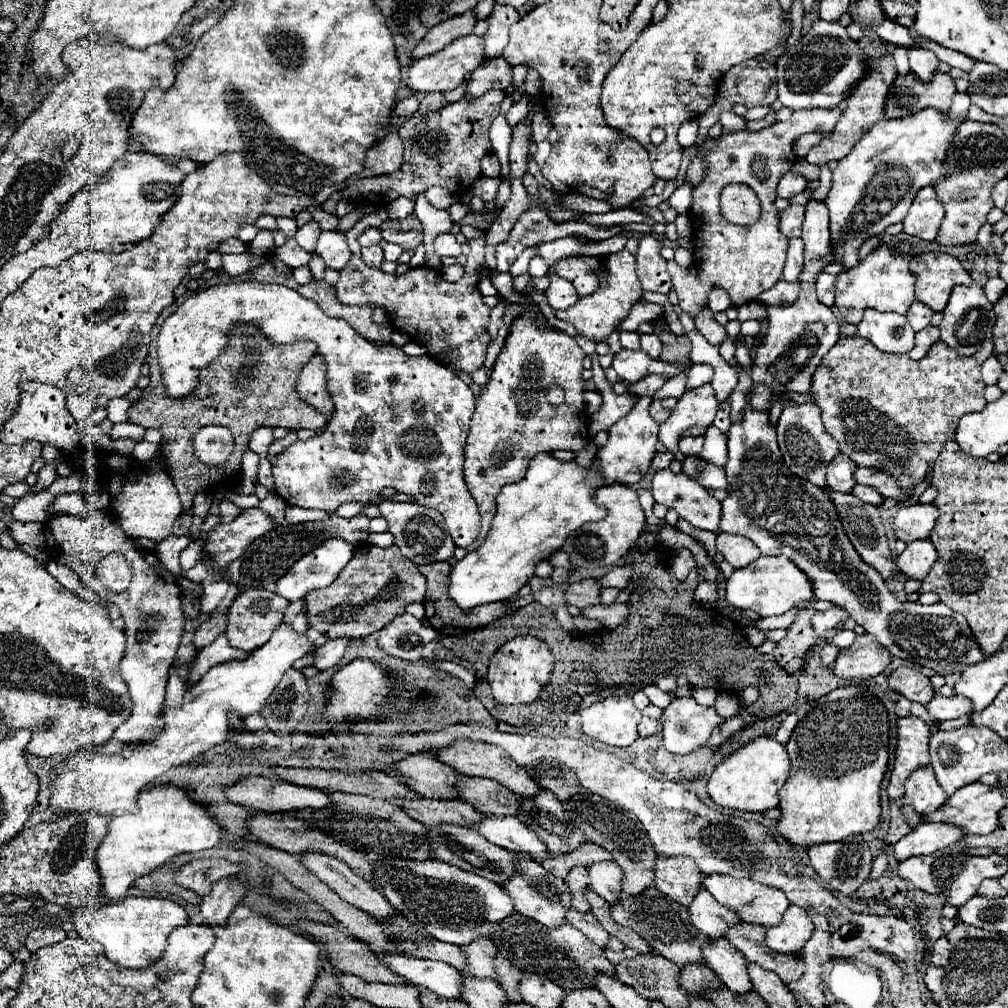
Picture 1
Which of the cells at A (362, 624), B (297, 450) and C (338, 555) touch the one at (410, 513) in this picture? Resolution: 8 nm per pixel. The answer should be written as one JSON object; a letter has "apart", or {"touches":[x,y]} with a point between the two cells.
{"A":{"touches":[405,557]},"B":{"touches":[442,517]},"C":"apart"}

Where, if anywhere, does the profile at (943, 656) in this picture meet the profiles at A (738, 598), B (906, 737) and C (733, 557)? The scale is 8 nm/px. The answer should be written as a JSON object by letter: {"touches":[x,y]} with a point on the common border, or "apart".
{"A":{"touches":[797,566]},"B":"apart","C":{"touches":[745,538]}}

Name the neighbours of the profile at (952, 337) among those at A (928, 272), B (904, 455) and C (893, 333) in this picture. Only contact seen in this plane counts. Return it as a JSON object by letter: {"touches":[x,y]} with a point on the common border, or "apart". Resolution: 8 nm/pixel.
{"A":{"touches":[951,291]},"B":{"touches":[954,349]},"C":"apart"}

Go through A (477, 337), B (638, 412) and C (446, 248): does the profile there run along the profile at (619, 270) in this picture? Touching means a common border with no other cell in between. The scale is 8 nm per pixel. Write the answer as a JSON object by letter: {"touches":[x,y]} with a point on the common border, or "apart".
{"A":"apart","B":"apart","C":"apart"}

